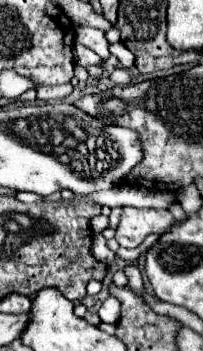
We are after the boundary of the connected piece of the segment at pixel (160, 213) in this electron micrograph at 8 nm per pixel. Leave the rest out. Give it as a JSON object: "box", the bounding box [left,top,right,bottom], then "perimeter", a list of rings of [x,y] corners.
{"box":[115,208,173,248],"perimeter":[[[123,208],[121,222],[115,230],[115,240],[121,246],[135,248],[157,230],[165,230],[173,224],[173,216],[163,208]]]}

